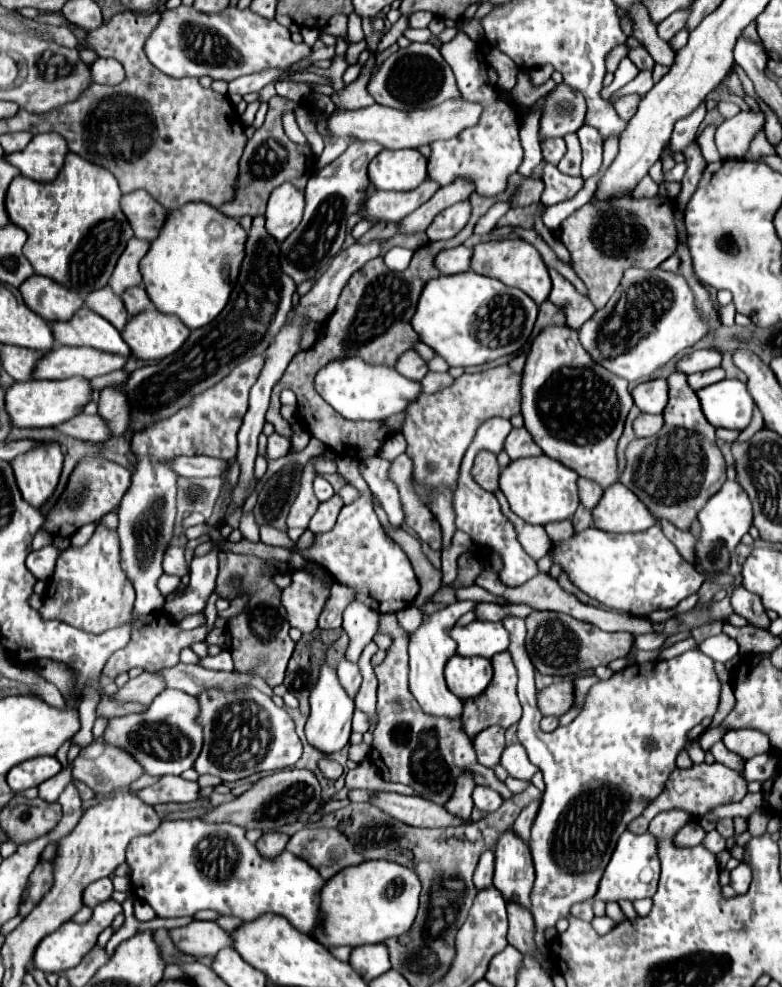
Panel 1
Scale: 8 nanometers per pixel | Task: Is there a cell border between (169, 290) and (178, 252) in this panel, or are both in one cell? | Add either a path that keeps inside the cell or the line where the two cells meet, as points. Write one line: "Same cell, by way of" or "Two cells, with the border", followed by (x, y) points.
Same cell, by way of (178, 271)

